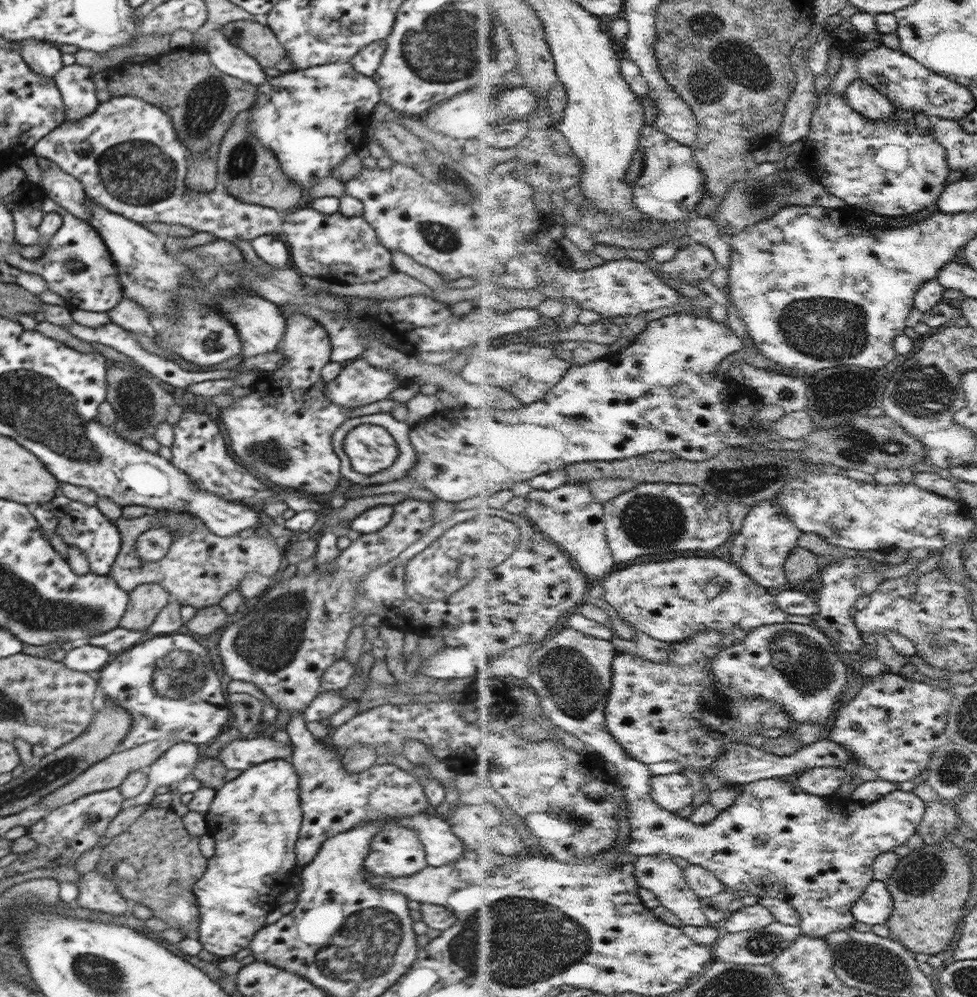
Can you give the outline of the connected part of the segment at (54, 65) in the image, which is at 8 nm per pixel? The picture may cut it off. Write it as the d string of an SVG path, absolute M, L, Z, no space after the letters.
M30 38L20 40L21 48L19 53L26 61L32 72L40 76L51 76L54 78L63 67L62 53L58 46L50 41Z

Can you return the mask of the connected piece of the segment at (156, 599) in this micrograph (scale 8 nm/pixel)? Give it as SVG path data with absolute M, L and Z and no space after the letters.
M141 584L129 592L129 601L120 627L128 630L146 631L155 621L156 615L164 608L170 594L161 584Z

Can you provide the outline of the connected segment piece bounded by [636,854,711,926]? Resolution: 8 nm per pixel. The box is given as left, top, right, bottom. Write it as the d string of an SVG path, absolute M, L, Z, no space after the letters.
M663 854L642 856L636 865L636 873L641 886L652 890L658 896L658 900L680 916L686 925L708 926L711 923L709 916L705 913L705 900L700 898L696 890L691 887L684 868L674 863L671 857Z

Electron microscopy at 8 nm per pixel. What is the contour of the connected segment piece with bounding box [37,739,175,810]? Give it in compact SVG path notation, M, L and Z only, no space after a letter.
M158 739L145 742L130 749L119 749L112 753L108 758L102 759L94 763L90 768L87 768L82 774L79 774L71 780L66 786L54 790L52 794L44 796L37 806L47 806L47 808L57 809L65 804L74 802L77 798L84 798L94 792L102 792L103 790L110 790L110 788L119 788L123 780L135 770L148 770L156 760L158 760L175 742L172 739Z

